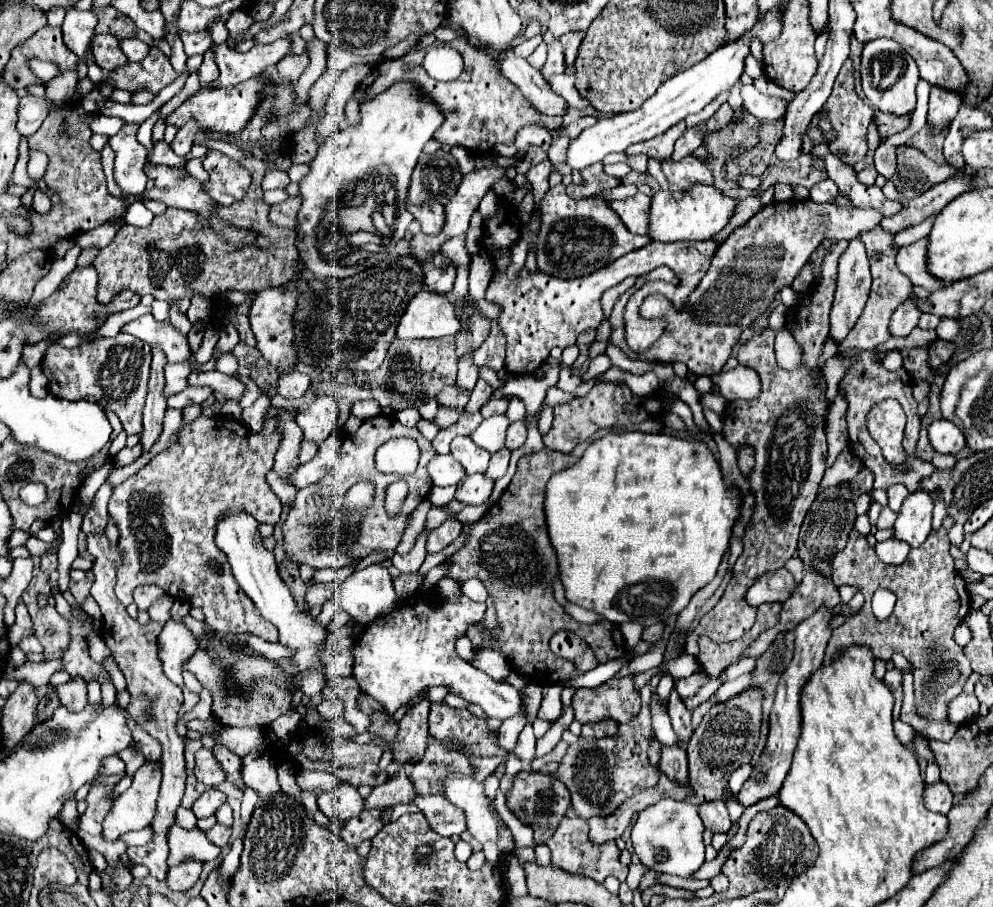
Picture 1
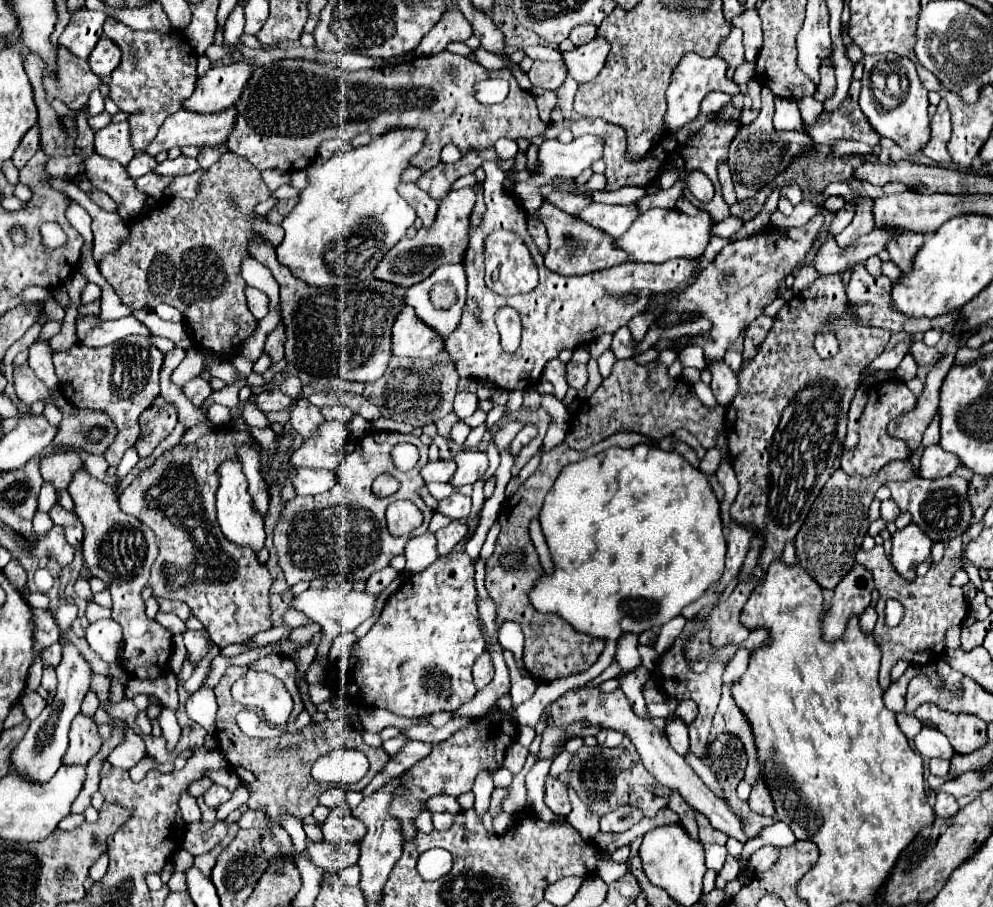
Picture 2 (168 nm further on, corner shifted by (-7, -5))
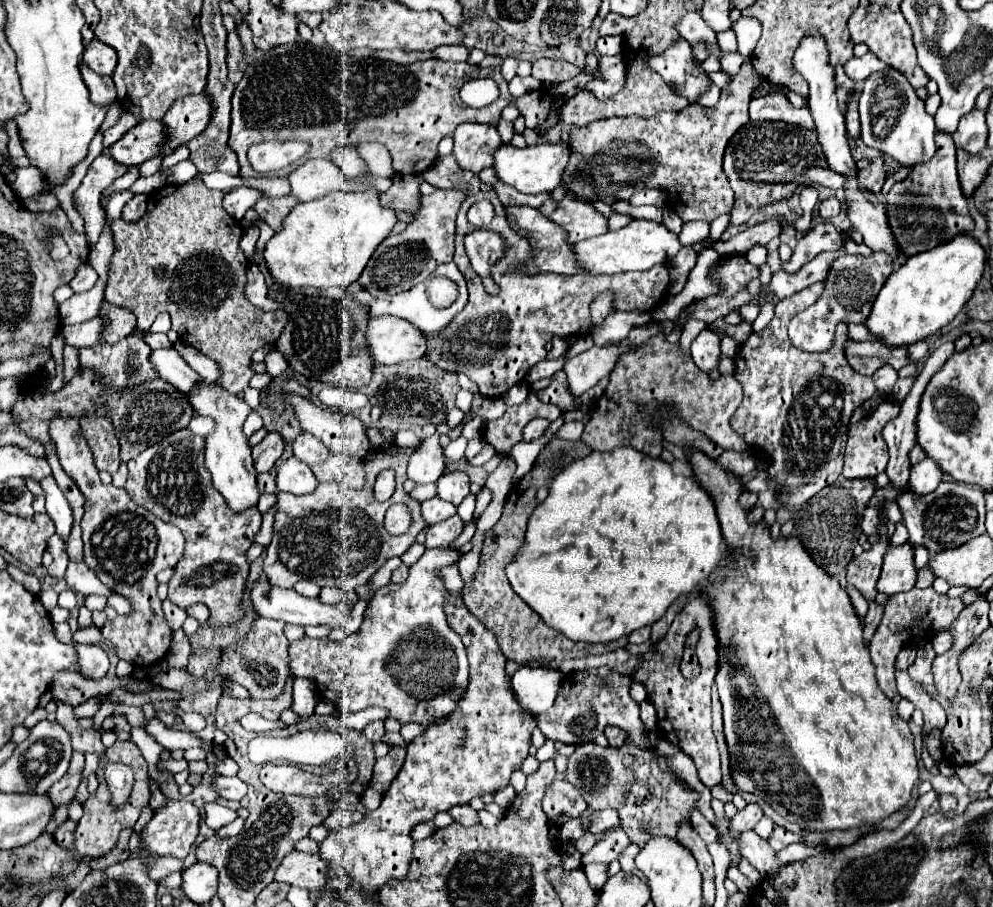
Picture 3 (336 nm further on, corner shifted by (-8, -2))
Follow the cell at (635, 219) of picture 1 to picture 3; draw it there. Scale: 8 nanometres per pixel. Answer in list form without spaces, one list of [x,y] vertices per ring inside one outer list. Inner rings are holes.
[[[577,196],[563,198],[559,202],[559,208],[549,218],[553,218],[553,222],[557,222],[559,226],[565,226],[569,242],[579,242],[609,232],[607,218],[589,202]]]

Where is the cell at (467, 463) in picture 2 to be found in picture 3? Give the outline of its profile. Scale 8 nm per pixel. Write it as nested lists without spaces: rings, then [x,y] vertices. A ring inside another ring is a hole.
[[[449,470],[437,480],[437,494],[439,498],[459,506],[463,498],[469,494],[469,486],[471,480],[463,470]]]

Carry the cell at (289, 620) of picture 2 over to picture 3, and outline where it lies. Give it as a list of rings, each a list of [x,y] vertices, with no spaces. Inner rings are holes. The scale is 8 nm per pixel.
[[[257,618],[247,638],[237,644],[235,648],[229,648],[221,656],[219,672],[221,676],[229,676],[235,682],[239,682],[243,688],[249,690],[251,698],[265,698],[273,700],[283,692],[283,684],[289,676],[289,642],[283,636],[283,622],[281,620],[269,620],[269,618]]]

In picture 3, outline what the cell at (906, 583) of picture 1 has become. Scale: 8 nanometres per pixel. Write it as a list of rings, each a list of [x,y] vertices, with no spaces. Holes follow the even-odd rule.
[[[913,588],[909,592],[901,592],[895,596],[889,596],[885,604],[885,614],[881,624],[877,626],[873,640],[871,640],[871,658],[877,668],[877,682],[879,688],[891,698],[897,700],[895,692],[895,656],[911,642],[913,638],[929,638],[937,634],[941,628],[947,628],[953,624],[953,620],[959,616],[959,612],[965,608],[961,598],[949,598],[947,594],[937,594],[933,588]]]

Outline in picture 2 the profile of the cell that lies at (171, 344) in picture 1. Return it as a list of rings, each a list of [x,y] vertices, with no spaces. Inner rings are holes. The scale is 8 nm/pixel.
[[[78,317],[76,337],[80,345],[86,347],[104,347],[126,335],[150,335],[150,329],[142,325],[136,317],[122,319],[100,319],[100,317]]]

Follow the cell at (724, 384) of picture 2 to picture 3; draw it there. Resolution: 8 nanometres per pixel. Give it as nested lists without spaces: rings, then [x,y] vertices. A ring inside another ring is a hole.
[[[705,328],[691,344],[691,358],[693,362],[705,372],[711,374],[719,370],[721,358],[721,337],[715,330]]]

